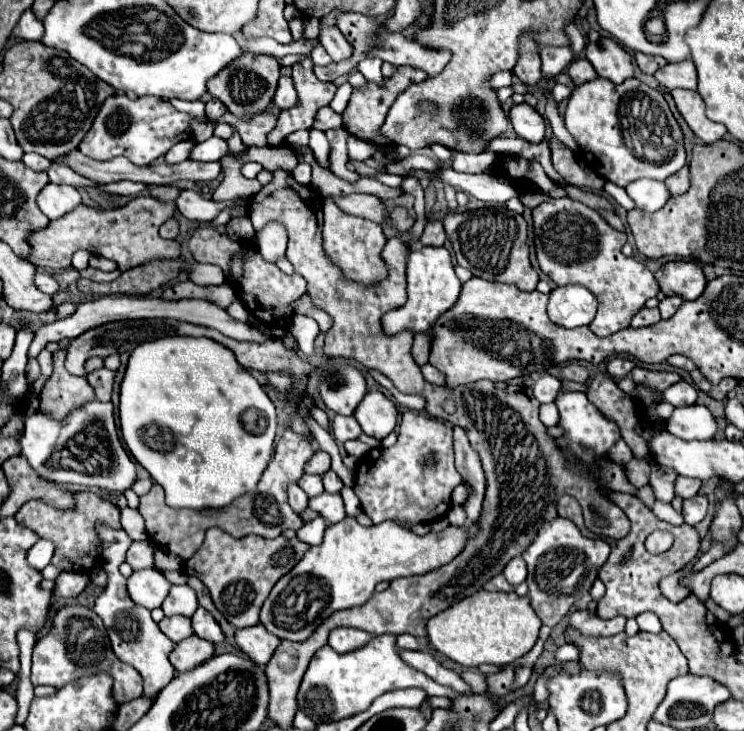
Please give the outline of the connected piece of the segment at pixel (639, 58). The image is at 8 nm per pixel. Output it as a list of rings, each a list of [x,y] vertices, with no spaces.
[[[636,53],[636,63],[648,75],[654,75],[660,67],[666,65],[666,61],[662,57],[652,57],[652,55],[644,55],[644,53]]]

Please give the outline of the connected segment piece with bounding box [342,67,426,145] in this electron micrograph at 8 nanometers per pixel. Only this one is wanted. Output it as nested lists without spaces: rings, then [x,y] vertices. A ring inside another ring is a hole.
[[[398,67],[398,69],[394,71],[394,75],[384,81],[384,87],[378,87],[378,85],[374,85],[374,83],[368,83],[368,87],[366,87],[364,91],[362,91],[362,89],[354,89],[354,93],[352,93],[352,97],[350,97],[350,103],[348,103],[348,107],[344,109],[344,113],[342,113],[342,117],[344,117],[344,129],[346,129],[350,135],[358,137],[358,139],[374,141],[376,145],[386,145],[388,141],[378,135],[378,127],[382,125],[382,121],[384,121],[384,117],[386,117],[390,105],[392,105],[394,99],[398,97],[398,93],[402,93],[402,89],[406,89],[406,85],[410,85],[412,81],[422,81],[422,79],[426,79],[426,73],[424,73],[424,71],[414,69],[414,67]]]

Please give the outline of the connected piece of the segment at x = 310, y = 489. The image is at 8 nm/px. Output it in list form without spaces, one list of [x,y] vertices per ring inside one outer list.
[[[302,475],[302,479],[298,481],[298,485],[304,489],[304,493],[308,497],[316,497],[318,493],[324,491],[324,485],[322,485],[322,477],[320,475]]]

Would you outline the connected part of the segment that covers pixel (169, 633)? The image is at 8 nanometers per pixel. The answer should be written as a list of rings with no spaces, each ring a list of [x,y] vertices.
[[[174,615],[174,617],[164,617],[158,627],[162,629],[162,633],[166,637],[170,637],[172,641],[180,643],[182,639],[194,635],[194,629],[192,629],[192,621],[188,617],[182,617],[182,615]]]

